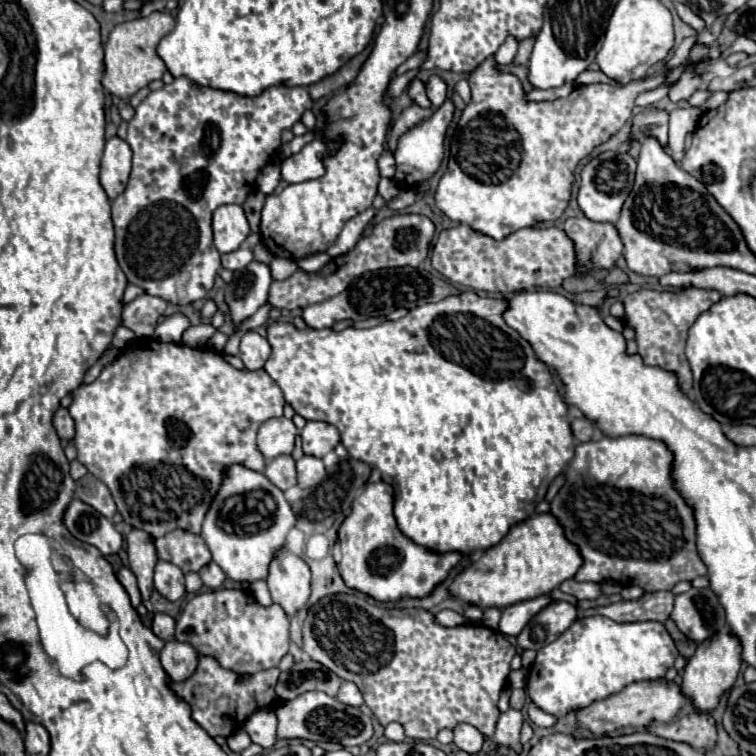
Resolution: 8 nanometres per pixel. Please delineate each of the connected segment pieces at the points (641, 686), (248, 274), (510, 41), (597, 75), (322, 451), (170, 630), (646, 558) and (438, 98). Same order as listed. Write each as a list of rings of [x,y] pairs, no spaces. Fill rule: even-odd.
[[[641,680],[641,682],[633,682],[627,688],[623,688],[617,694],[611,694],[605,700],[597,700],[591,706],[587,706],[585,710],[577,712],[577,720],[583,728],[589,728],[593,734],[603,736],[607,732],[613,732],[617,728],[625,728],[625,726],[633,726],[633,728],[643,728],[649,722],[671,722],[679,710],[685,706],[689,698],[683,694],[681,686],[677,682],[669,682],[669,680]]]
[[[257,260],[249,262],[245,270],[235,272],[233,280],[225,286],[225,302],[229,304],[233,322],[241,324],[267,302],[271,282],[271,268]]]
[[[507,38],[505,46],[501,46],[501,50],[497,50],[497,54],[495,54],[497,66],[511,64],[513,58],[515,58],[515,54],[517,54],[517,40],[515,38]]]
[[[585,70],[577,76],[577,84],[595,84],[595,82],[605,82],[605,84],[615,84],[611,78],[607,78],[601,70],[593,72],[593,70]]]
[[[307,422],[301,430],[303,452],[315,458],[323,458],[339,444],[339,432],[327,422]]]
[[[155,614],[153,618],[153,632],[155,636],[159,636],[161,640],[171,640],[175,634],[175,620],[169,614]]]
[[[603,436],[601,440],[591,440],[591,442],[585,442],[585,444],[577,444],[575,458],[571,460],[571,464],[567,468],[567,482],[559,490],[559,494],[551,500],[551,514],[557,516],[559,524],[565,528],[567,538],[573,544],[577,544],[577,548],[581,550],[581,556],[583,556],[583,566],[575,574],[577,582],[605,582],[605,580],[611,580],[611,582],[617,582],[621,586],[641,586],[645,592],[657,592],[657,590],[671,590],[681,580],[691,582],[697,576],[707,576],[707,566],[703,564],[703,560],[697,552],[697,546],[695,546],[695,538],[697,538],[695,512],[685,502],[681,492],[675,488],[671,466],[673,466],[673,452],[667,448],[667,444],[661,442],[661,440],[647,438],[647,436],[615,436],[615,438],[613,436]]]
[[[433,74],[427,80],[427,96],[429,96],[429,100],[433,102],[435,108],[439,108],[445,102],[445,98],[447,98],[447,84],[445,84],[445,80],[441,76]]]

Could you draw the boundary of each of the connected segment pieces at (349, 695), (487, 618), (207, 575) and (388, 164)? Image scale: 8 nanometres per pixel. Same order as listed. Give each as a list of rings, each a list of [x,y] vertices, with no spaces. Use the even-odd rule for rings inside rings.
[[[343,682],[341,684],[337,700],[343,702],[343,704],[349,704],[349,706],[361,706],[363,704],[363,696],[353,682]]]
[[[496,607],[484,609],[483,624],[492,629],[498,629],[501,610]]]
[[[209,562],[209,566],[203,566],[199,576],[201,576],[205,588],[209,588],[209,590],[217,590],[225,582],[225,572],[215,562]]]
[[[385,152],[381,158],[379,158],[379,172],[381,176],[385,178],[391,178],[395,174],[395,158],[391,152]]]

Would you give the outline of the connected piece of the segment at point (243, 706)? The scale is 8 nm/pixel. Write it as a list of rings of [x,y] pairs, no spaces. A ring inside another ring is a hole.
[[[197,654],[197,668],[193,672],[193,676],[189,676],[183,682],[169,682],[169,688],[177,694],[177,698],[181,698],[183,702],[187,702],[191,706],[193,712],[193,720],[211,736],[223,736],[229,738],[231,734],[239,732],[245,724],[245,720],[249,716],[253,716],[259,710],[275,710],[281,702],[281,698],[275,692],[275,684],[279,680],[279,670],[277,668],[269,668],[269,670],[261,670],[257,674],[251,674],[249,678],[243,678],[243,674],[235,672],[235,670],[227,670],[223,666],[219,666],[219,662],[213,656],[203,656]]]

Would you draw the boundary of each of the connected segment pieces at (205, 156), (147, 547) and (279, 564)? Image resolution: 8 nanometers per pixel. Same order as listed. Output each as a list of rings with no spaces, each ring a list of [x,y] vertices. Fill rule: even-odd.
[[[175,78],[171,84],[151,92],[129,120],[127,144],[133,150],[131,178],[125,192],[111,202],[115,254],[127,280],[141,286],[147,294],[173,304],[191,304],[205,298],[221,268],[221,254],[213,244],[211,232],[213,212],[223,204],[245,202],[255,190],[259,170],[275,158],[281,146],[281,132],[291,130],[307,108],[313,108],[309,90],[289,86],[271,86],[257,98],[241,98],[197,86],[189,78]]]
[[[131,530],[127,534],[127,556],[129,556],[129,568],[137,578],[145,602],[151,598],[153,592],[153,568],[157,564],[153,536],[145,534],[143,530]]]
[[[283,550],[271,562],[267,586],[273,602],[279,604],[291,618],[307,604],[311,596],[311,570],[301,558],[289,550]]]

